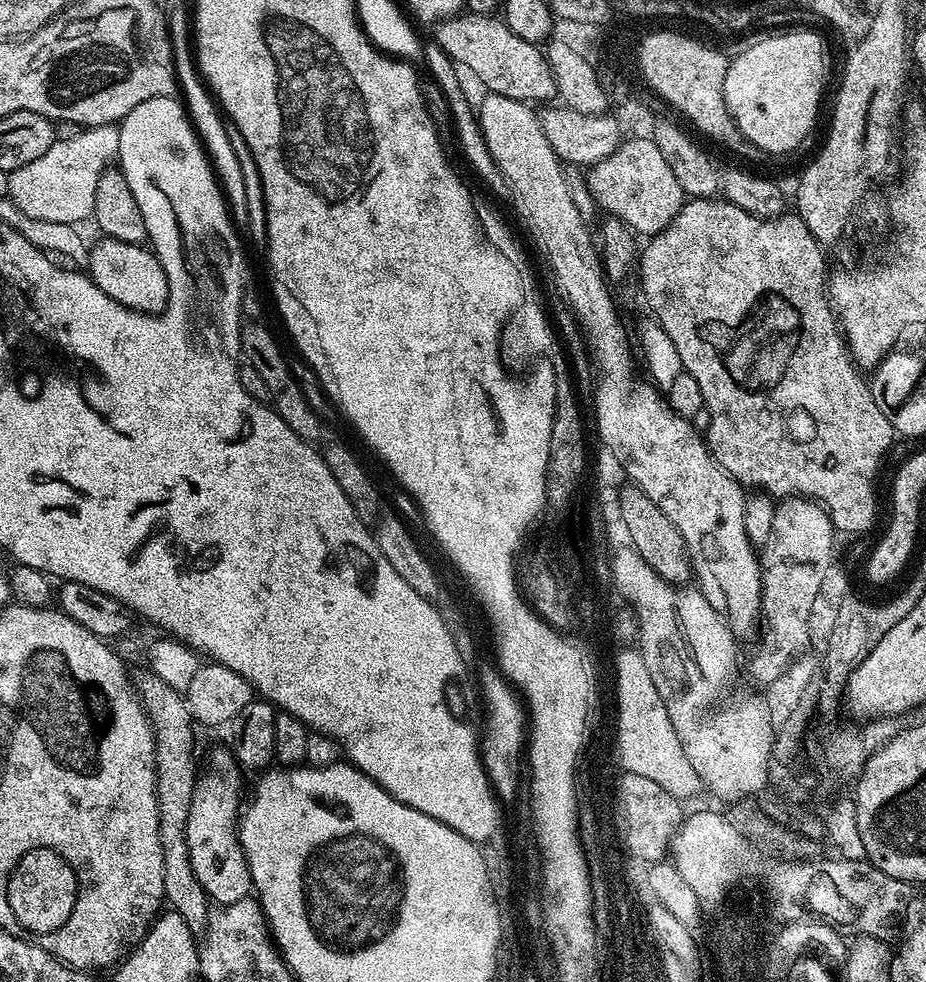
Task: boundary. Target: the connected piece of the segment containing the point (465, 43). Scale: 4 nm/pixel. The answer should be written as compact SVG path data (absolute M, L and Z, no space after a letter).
M457 14L437 28L440 29L434 36L435 43L440 44L442 51L457 65L465 64L488 87L489 93L521 102L552 102L557 99L556 79L548 65L547 55L526 38L518 38L503 19L495 15Z

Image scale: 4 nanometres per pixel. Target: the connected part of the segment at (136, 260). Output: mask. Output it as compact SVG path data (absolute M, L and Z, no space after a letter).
M109 238L97 239L88 253L86 272L91 276L92 283L98 286L98 290L102 290L102 294L114 298L114 302L130 310L155 314L168 307L166 270L151 247L143 243L131 244Z

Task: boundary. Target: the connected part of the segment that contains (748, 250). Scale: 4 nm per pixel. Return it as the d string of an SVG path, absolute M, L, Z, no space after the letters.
M692 198L681 206L680 213L672 219L670 226L666 226L663 232L657 232L645 244L648 245L645 248L643 245L638 256L640 288L644 291L644 300L648 303L649 310L652 311L649 313L665 328L666 334L674 342L683 371L689 372L698 380L704 407L708 408L712 416L706 431L712 457L733 478L740 481L741 485L749 489L760 487L773 498L788 498L799 494L817 502L822 501L837 533L870 531L876 520L876 475L880 472L884 455L891 450L892 440L894 441L892 422L886 418L886 414L882 414L882 410L878 410L869 381L860 377L863 375L848 354L847 343L826 291L825 249L814 238L814 234L810 234L806 222L802 222L795 214L781 214L775 218L751 216L746 210L723 198Z

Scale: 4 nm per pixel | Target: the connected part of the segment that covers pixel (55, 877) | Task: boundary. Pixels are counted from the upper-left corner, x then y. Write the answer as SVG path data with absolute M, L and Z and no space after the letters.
M38 847L34 850L27 851L16 864L16 868L12 872L12 876L9 878L7 884L7 901L10 902L10 908L14 912L17 925L23 931L28 930L34 933L30 933L34 936L41 936L60 929L69 920L70 914L73 913L76 898L76 872L69 866L68 860L64 856L58 855L56 851L48 847Z

